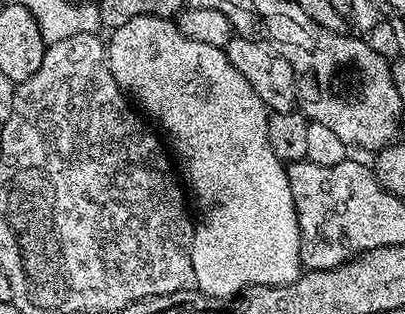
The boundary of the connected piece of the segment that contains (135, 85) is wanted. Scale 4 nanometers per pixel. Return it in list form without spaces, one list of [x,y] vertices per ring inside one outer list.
[[[136,16],[132,20],[128,20],[128,24],[116,28],[109,37],[106,59],[110,62],[110,71],[116,84],[151,119],[154,117],[158,121],[159,127],[157,126],[157,129],[168,139],[169,149],[180,167],[181,177],[184,179],[192,198],[192,193],[194,193],[194,198],[198,201],[198,210],[202,215],[197,215],[194,239],[192,240],[192,272],[196,272],[197,289],[213,298],[232,298],[250,286],[283,286],[297,280],[299,274],[303,273],[304,270],[300,260],[300,224],[296,216],[296,204],[292,200],[292,188],[288,184],[286,166],[276,156],[276,152],[272,152],[272,144],[268,144],[270,114],[266,105],[260,100],[260,96],[256,96],[256,92],[252,92],[252,84],[248,84],[248,80],[244,80],[244,76],[240,76],[240,72],[236,72],[236,68],[228,60],[225,49],[212,44],[204,44],[200,40],[192,40],[178,27],[177,21],[160,16]]]

